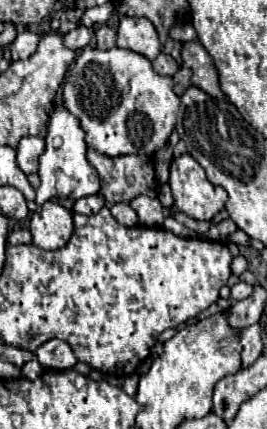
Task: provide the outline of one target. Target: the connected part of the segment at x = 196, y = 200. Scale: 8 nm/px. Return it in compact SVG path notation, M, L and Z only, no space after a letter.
M188 153L172 161L170 189L174 195L174 205L182 213L198 221L210 221L224 209L224 203L228 199L226 191L212 185L206 179L204 169Z

